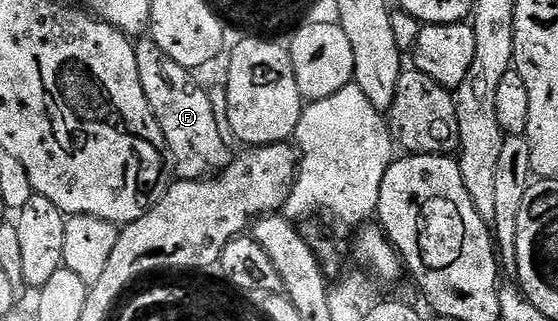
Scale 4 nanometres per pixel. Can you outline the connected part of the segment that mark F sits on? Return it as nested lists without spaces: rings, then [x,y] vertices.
[[[142,36],[135,46],[139,80],[163,131],[172,172],[182,181],[202,181],[219,174],[230,163],[231,145],[219,135],[208,88],[201,86],[190,70],[179,67],[179,63],[163,52],[163,47],[159,47],[152,37]]]

